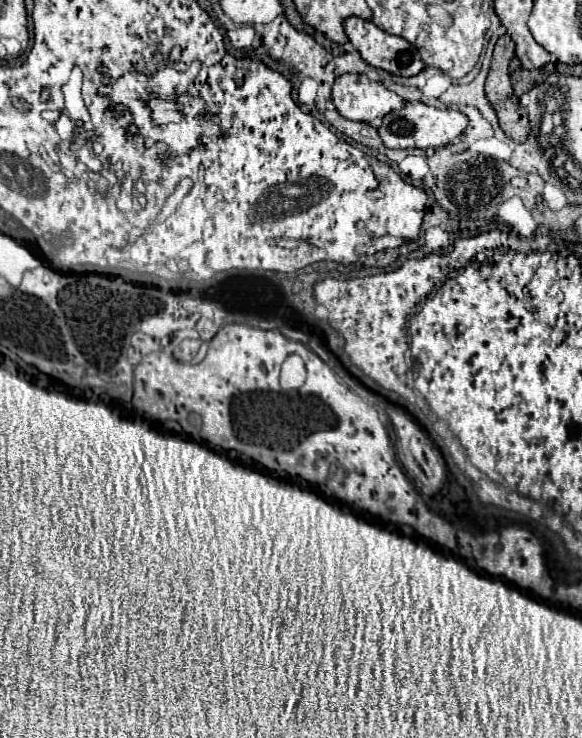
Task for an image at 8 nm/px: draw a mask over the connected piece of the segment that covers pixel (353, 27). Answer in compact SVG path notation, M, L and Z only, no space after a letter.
M349 17L345 21L345 33L349 37L349 43L361 53L363 61L367 61L371 67L385 69L385 71L389 71L393 75L403 75L403 77L417 75L425 67L419 51L409 41L405 41L403 37L397 37L397 35L391 35L391 33L379 29L373 21L365 21L361 17Z

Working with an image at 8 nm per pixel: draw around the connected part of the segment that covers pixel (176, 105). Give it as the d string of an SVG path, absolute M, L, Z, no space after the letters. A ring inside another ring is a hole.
M177 93L169 97L157 97L149 99L147 103L151 107L151 119L155 125L167 125L167 123L181 123L185 119L183 103L179 101Z

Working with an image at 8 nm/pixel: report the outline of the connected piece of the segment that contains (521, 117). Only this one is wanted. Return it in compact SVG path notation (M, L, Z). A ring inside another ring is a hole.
M509 35L499 37L491 61L491 71L485 83L485 93L495 111L499 113L499 123L505 135L517 143L527 141L531 133L527 109L519 103L517 95L513 93L511 79L509 79L509 61L515 55L515 45Z

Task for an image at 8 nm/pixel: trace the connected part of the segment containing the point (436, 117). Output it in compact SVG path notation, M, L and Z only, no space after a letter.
M407 101L407 105L403 109L383 117L383 123L377 131L389 149L423 149L425 151L425 149L441 149L441 147L449 145L451 141L459 139L467 127L467 123L469 123L469 119L461 111L437 109L437 107L429 107L425 103Z

